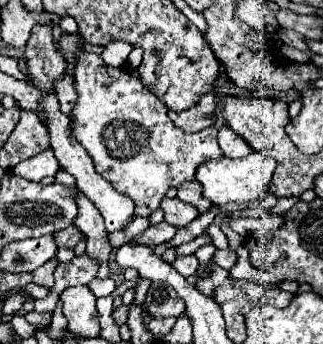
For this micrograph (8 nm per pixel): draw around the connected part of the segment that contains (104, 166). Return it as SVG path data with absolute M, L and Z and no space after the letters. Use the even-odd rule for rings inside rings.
M68 33L60 39L60 49L62 51L72 51L78 53L78 63L74 69L74 87L78 93L78 103L72 111L72 135L74 139L86 149L86 153L92 157L94 169L114 185L116 191L128 195L134 201L134 217L150 217L156 209L158 203L164 199L164 193L170 187L180 187L184 181L192 181L196 167L202 165L204 161L218 159L222 157L222 151L216 141L216 127L202 129L196 133L188 133L178 129L170 117L168 109L164 103L158 101L158 97L146 89L136 75L132 75L126 69L114 69L108 67L100 55L96 53L86 53L80 47L80 35Z

